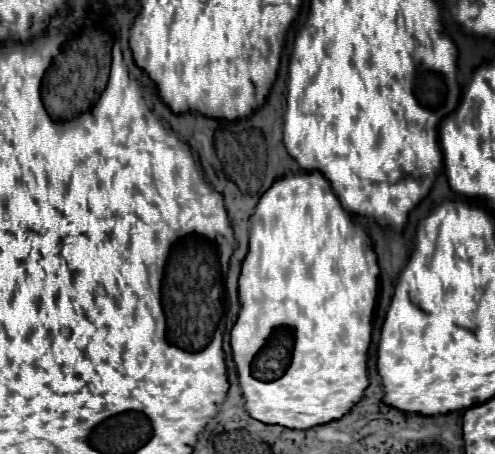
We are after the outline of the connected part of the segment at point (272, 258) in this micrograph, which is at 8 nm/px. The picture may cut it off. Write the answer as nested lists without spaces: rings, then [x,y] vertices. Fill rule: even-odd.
[[[321,172],[277,180],[259,200],[249,224],[249,252],[239,276],[239,316],[231,330],[245,410],[263,424],[313,428],[343,418],[367,388],[367,350],[373,328],[379,268],[375,252],[359,224],[347,214]]]

